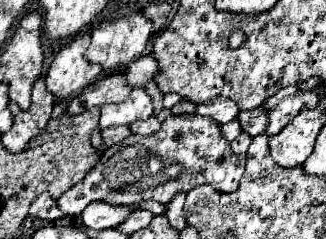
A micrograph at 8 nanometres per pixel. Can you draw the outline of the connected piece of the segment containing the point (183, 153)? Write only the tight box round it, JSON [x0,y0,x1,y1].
[58,115,246,215]

